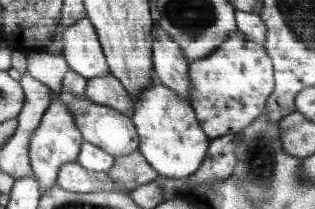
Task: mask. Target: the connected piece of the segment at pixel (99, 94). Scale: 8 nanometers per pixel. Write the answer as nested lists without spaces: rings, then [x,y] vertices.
[[[111,74],[88,79],[84,98],[94,104],[108,105],[129,117],[132,117],[135,111],[133,98]]]

